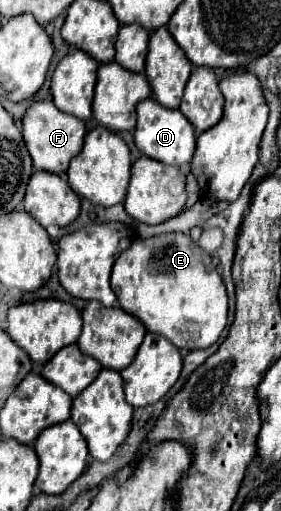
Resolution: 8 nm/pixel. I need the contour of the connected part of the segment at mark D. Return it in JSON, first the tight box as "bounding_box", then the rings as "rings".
{"bounding_box":[134,97,196,165],"rings":[[[148,97],[146,101],[138,103],[136,113],[138,113],[138,125],[134,131],[134,141],[142,155],[166,165],[184,165],[192,159],[194,149],[196,149],[194,127],[178,109],[162,107],[156,99]]]}

